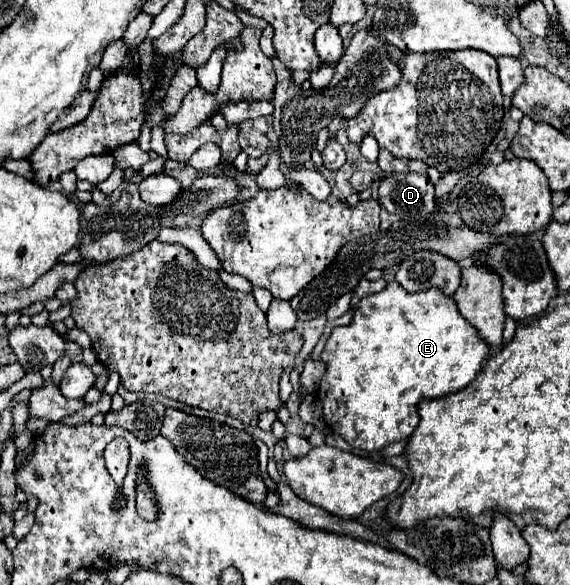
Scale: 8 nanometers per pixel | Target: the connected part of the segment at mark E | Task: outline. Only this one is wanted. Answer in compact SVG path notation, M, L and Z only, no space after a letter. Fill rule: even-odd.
M391 281L383 291L365 295L359 301L349 327L335 327L331 331L321 353L325 375L319 383L317 399L323 405L323 417L333 433L341 435L353 449L379 451L395 441L409 439L419 425L419 401L461 391L473 381L487 355L489 347L485 347L477 331L457 315L451 297L441 295L437 289L407 293L397 281Z

